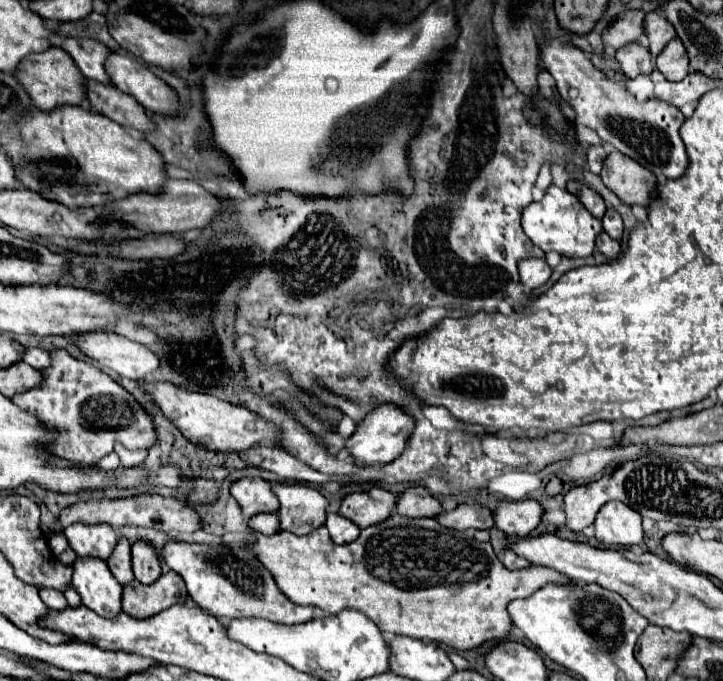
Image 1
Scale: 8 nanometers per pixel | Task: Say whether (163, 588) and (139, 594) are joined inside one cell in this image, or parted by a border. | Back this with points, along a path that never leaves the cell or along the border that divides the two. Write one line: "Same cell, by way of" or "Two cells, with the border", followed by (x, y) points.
Same cell, by way of (150, 591)

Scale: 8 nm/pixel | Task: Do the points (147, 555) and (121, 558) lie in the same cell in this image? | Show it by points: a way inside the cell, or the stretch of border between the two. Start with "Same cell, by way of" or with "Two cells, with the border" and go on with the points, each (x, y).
Two cells, with the border (132, 545), (132, 569), (136, 579)

